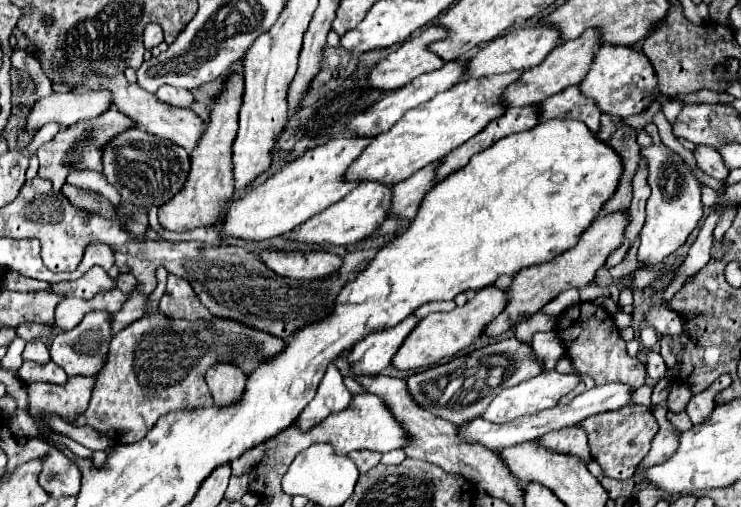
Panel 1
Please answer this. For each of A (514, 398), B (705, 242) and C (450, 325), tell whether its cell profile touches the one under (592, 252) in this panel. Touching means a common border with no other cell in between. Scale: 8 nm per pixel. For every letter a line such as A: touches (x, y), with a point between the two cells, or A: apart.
A: apart
B: apart
C: touches (498, 315)

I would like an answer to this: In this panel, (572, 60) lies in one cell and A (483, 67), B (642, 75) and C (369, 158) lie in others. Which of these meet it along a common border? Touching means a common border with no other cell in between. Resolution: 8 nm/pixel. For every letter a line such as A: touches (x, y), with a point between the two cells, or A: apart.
A: touches (543, 59)
B: touches (589, 66)
C: touches (505, 88)

